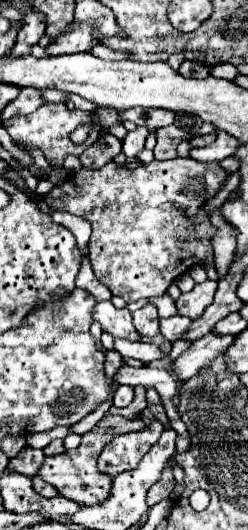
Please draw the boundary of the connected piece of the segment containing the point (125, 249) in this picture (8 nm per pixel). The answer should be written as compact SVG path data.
M175 157L169 161L153 161L149 165L139 165L135 171L107 163L103 169L81 169L71 175L65 183L55 185L43 201L55 211L67 211L87 219L93 227L89 239L89 261L95 277L109 287L113 295L127 299L127 303L137 299L151 299L163 295L169 285L193 265L213 265L211 239L215 227L209 221L209 213L203 211L209 199L217 195L227 179L227 171L217 163L197 163L189 157Z

